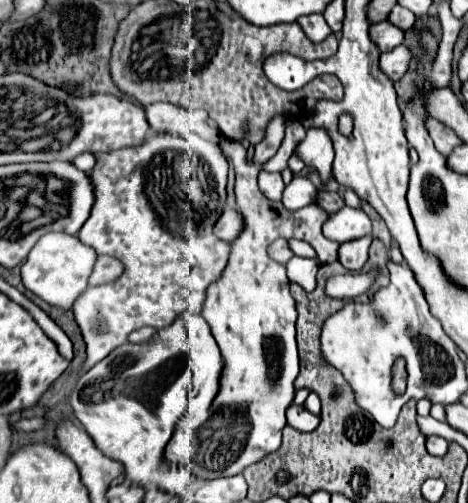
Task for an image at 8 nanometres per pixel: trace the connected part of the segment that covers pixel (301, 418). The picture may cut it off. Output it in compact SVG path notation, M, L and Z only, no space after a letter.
M293 404L293 406L287 410L287 424L293 426L293 428L297 428L297 430L301 430L301 432L311 432L311 430L315 430L317 424L319 424L319 416L311 414L311 412L305 410L303 406L295 406L295 404Z

